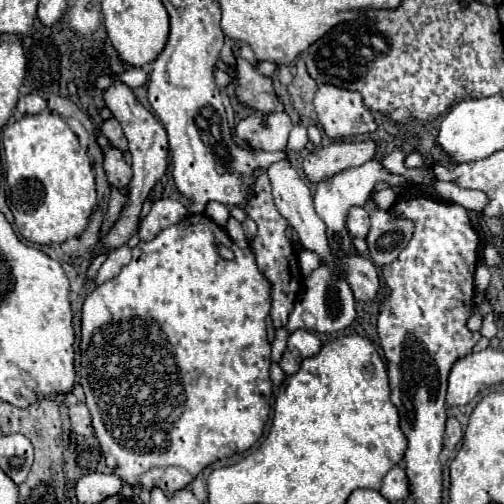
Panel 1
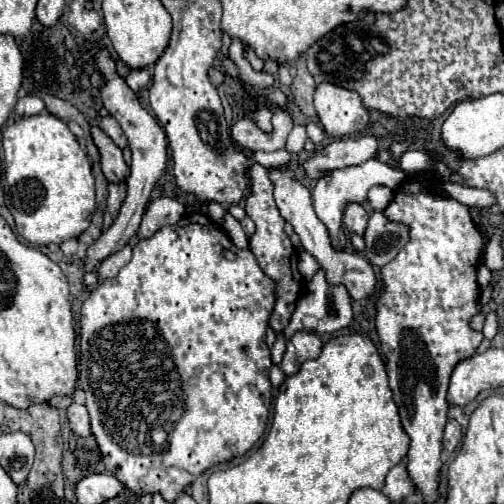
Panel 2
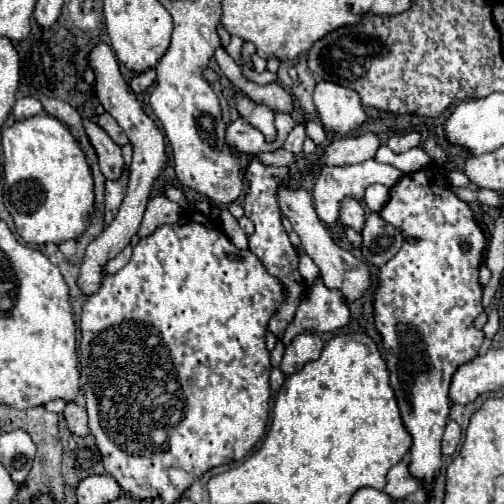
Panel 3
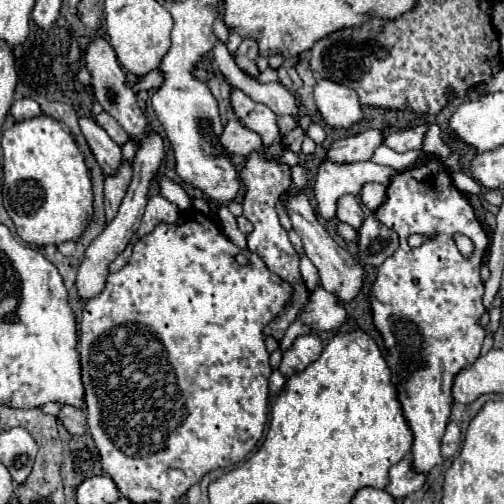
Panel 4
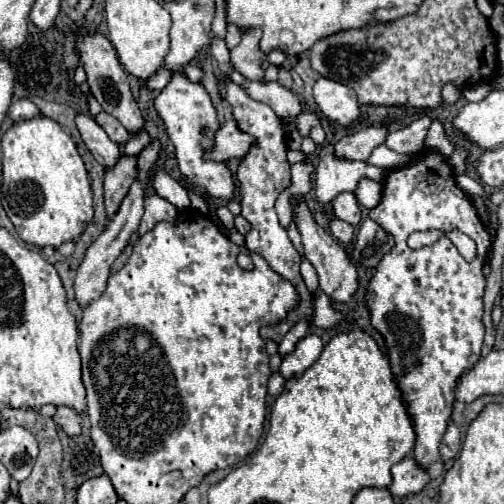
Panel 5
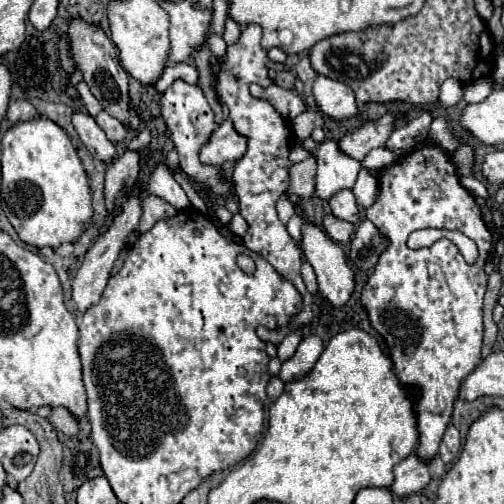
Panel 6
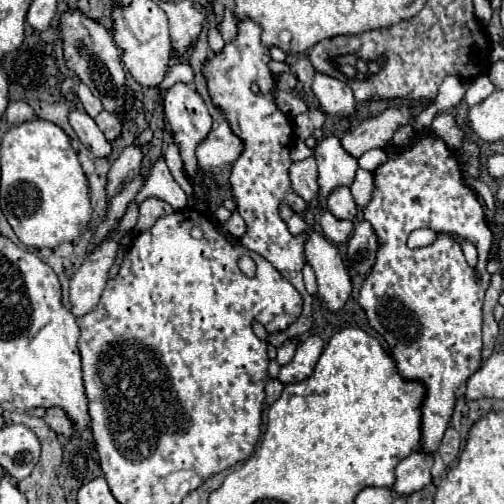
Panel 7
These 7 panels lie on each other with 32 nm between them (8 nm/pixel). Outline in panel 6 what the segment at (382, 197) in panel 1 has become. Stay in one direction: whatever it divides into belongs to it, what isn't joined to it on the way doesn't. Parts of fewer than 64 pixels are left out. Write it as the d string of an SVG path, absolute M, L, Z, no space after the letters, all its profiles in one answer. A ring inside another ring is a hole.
M360 172L360 180L356 180L354 188L352 188L356 202L364 208L370 208L376 202L378 196L378 180L368 176L368 172Z

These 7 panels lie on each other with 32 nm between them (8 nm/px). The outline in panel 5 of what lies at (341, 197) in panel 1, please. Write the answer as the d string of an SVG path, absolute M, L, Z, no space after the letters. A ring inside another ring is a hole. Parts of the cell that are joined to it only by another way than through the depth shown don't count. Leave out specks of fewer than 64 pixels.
M332 144L322 146L320 164L316 168L316 182L314 192L316 200L320 202L324 214L332 214L332 202L342 192L354 192L358 182L368 178L376 182L384 182L388 176L388 168L380 166L366 166L364 162L352 160L336 160L332 156Z

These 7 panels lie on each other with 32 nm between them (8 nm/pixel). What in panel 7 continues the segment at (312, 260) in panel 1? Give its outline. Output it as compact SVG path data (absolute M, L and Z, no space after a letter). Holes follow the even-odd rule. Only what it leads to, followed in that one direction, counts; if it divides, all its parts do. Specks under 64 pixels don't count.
M306 264L306 266L302 268L302 274L304 274L304 284L306 284L306 290L314 296L318 288L316 288L316 276L314 276L312 266L310 266L310 264Z

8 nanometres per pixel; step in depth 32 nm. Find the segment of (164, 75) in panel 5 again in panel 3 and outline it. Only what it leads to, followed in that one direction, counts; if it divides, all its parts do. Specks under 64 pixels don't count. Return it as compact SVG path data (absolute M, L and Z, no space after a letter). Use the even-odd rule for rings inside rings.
M146 70L146 72L140 72L140 74L134 74L132 80L130 80L130 88L140 94L144 90L148 90L150 84L156 82L156 72L154 70Z

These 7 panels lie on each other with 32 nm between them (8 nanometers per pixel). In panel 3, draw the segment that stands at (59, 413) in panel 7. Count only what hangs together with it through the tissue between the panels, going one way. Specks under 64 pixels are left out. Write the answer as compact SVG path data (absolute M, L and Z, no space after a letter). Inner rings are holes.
M70 402L64 408L64 418L66 418L68 428L70 428L72 434L78 434L78 436L86 436L88 434L88 414L86 414L84 406Z

